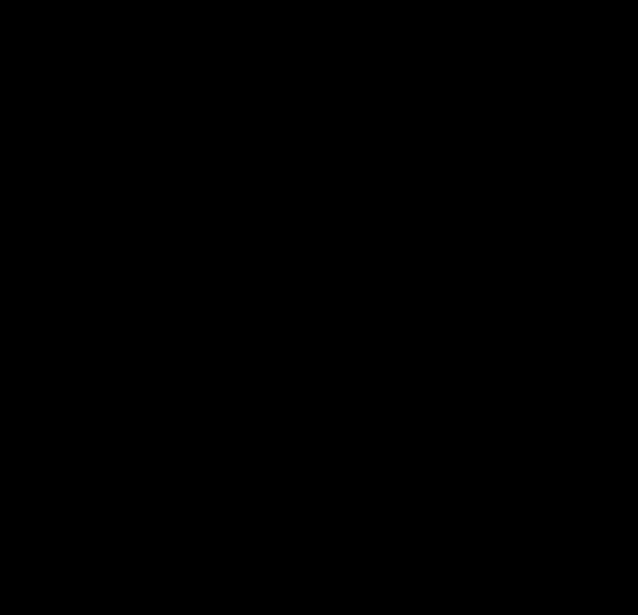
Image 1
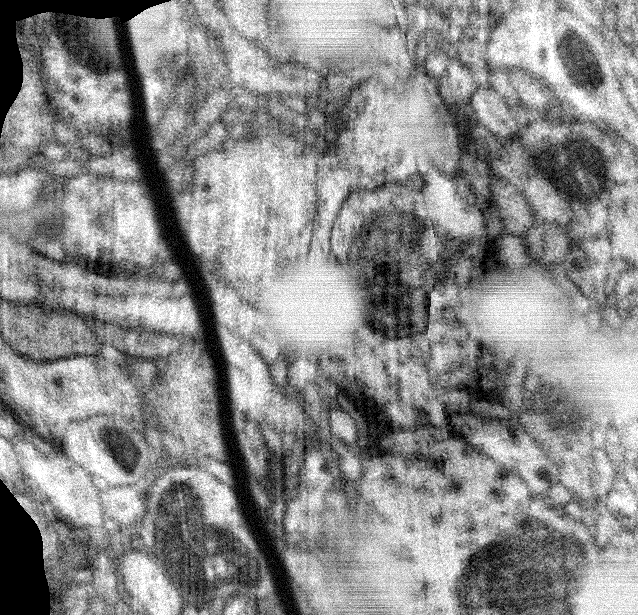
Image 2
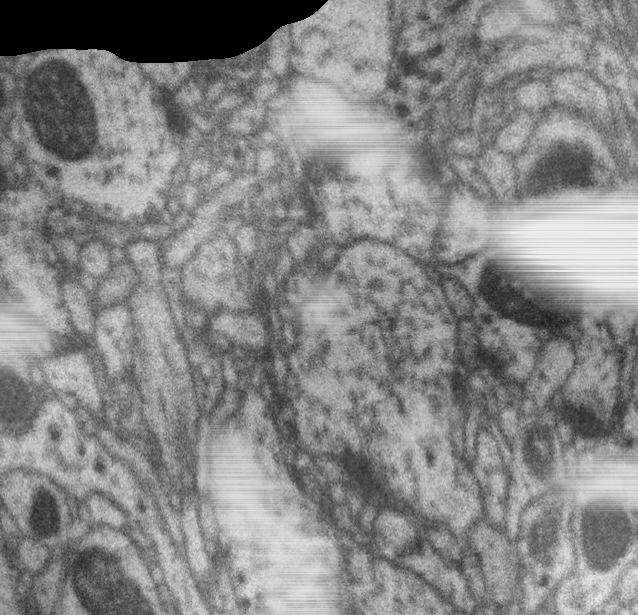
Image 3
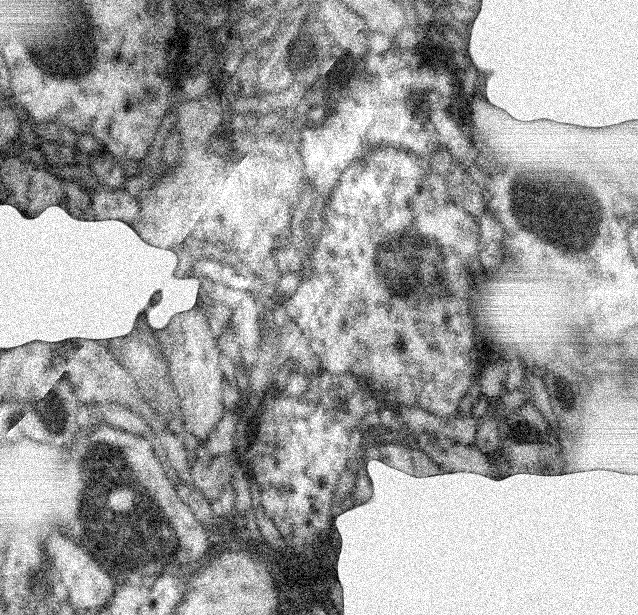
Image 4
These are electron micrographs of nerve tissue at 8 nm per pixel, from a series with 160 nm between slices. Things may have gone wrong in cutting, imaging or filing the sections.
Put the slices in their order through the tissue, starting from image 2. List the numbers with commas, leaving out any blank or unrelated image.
2, 4, 3

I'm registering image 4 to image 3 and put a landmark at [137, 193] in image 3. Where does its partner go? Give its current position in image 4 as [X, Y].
[131, 114]

